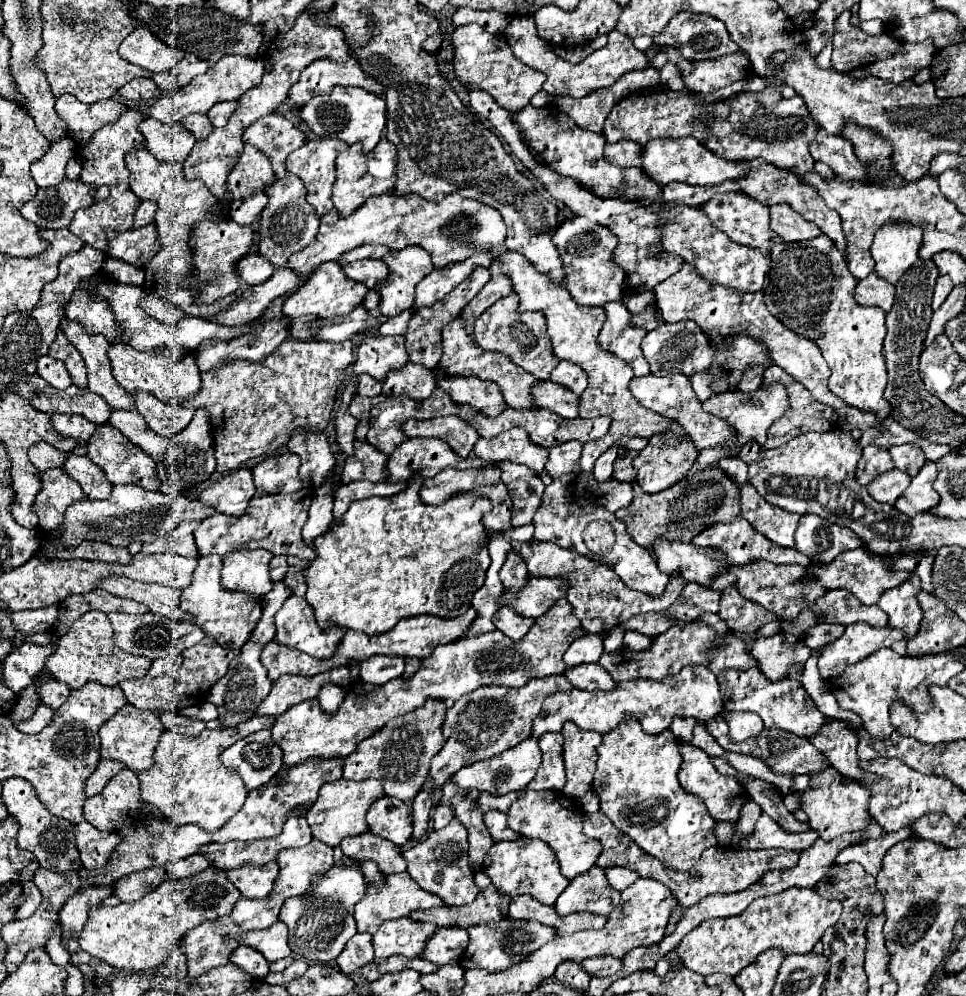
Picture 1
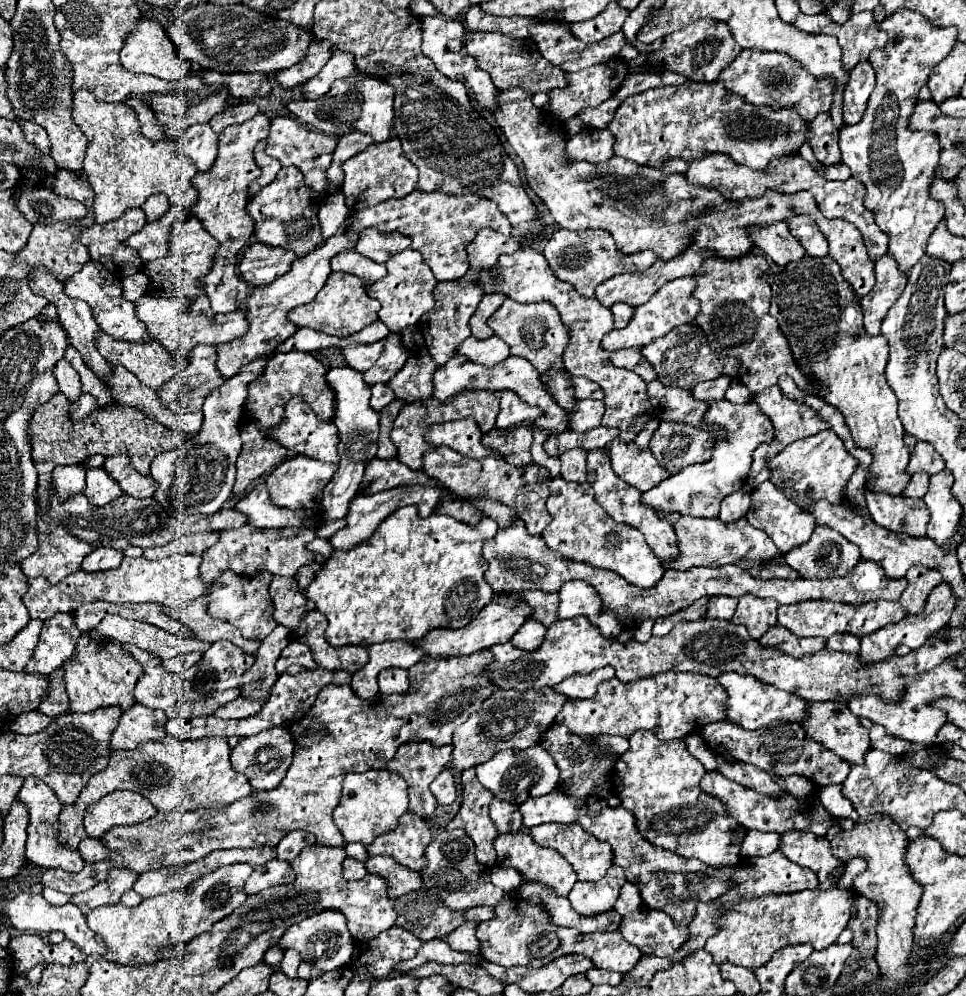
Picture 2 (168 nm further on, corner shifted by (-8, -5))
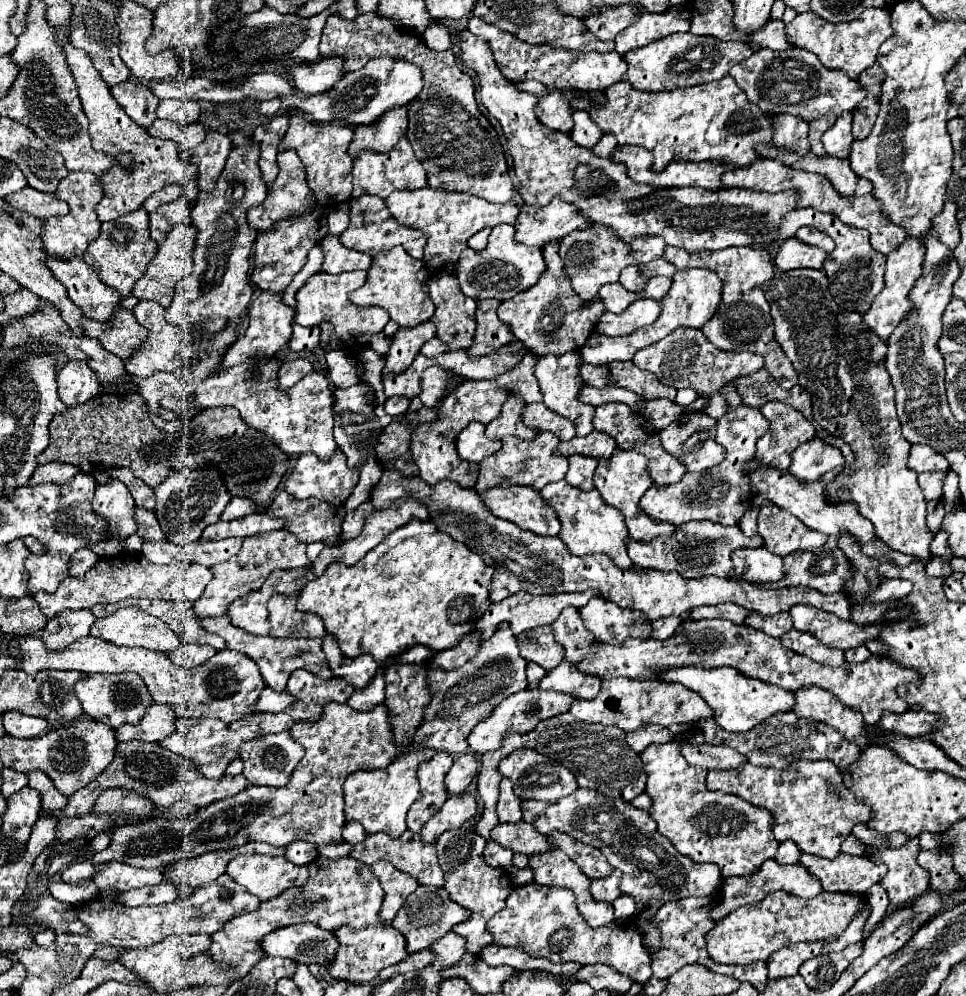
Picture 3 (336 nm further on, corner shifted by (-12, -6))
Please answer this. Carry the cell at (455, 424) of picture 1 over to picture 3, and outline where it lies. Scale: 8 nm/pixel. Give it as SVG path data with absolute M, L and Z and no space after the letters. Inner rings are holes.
M472 422L460 432L460 436L456 440L456 448L458 448L458 454L462 460L480 462L482 458L500 450L502 444L500 444L500 440L490 440L484 436L484 424Z

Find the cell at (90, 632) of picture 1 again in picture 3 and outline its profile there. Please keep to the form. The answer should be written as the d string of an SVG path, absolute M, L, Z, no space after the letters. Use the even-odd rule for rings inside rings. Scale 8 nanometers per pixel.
M88 674L80 682L76 682L76 696L84 708L84 712L118 730L122 724L138 724L148 706L154 704L150 692L138 674Z

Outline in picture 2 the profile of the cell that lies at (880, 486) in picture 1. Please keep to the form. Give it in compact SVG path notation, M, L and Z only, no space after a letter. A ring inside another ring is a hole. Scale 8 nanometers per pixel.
M916 473L910 479L910 485L906 485L906 493L902 497L924 497L928 491L928 475L926 473Z

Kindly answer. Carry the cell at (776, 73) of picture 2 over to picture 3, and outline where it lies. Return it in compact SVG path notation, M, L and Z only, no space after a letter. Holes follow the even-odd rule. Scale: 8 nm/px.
M760 48L750 58L736 64L730 70L730 76L764 114L794 114L806 122L818 120L830 112L840 116L844 110L854 110L868 94L858 80L848 78L846 72L824 68L814 54L802 48L790 48L784 52Z

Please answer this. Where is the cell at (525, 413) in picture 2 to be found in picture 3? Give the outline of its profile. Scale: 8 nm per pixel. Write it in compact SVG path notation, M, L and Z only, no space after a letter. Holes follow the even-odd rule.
M542 402L528 404L524 410L524 424L530 428L540 428L540 430L550 430L560 436L560 440L570 440L576 436L574 424L554 412L550 412Z

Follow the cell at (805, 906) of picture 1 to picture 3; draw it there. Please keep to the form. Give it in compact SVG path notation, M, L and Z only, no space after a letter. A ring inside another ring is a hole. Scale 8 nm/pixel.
M774 892L758 904L748 904L734 914L718 920L718 924L708 932L708 954L718 964L752 964L758 960L768 960L768 956L794 942L818 942L826 938L838 938L850 920L856 916L860 906L860 896L842 892L820 892L814 898L796 898L786 892Z

